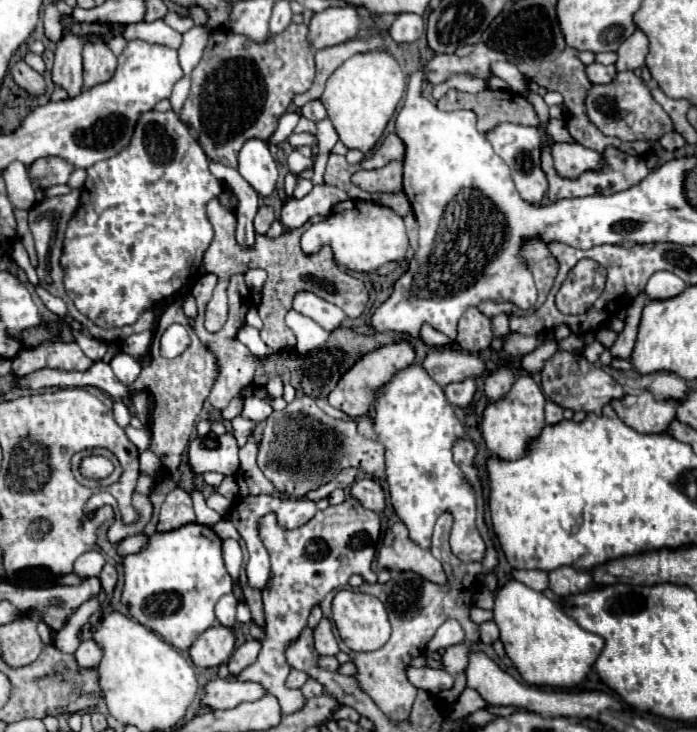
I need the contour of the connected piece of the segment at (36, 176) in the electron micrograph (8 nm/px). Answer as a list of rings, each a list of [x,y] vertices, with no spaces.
[[[43,158],[35,160],[29,166],[33,188],[47,188],[53,184],[65,184],[75,168],[61,158]]]

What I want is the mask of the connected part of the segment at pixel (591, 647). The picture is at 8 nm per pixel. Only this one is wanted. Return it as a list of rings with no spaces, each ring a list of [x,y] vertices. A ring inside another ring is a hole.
[[[509,580],[495,594],[493,620],[499,628],[499,640],[507,656],[527,684],[573,688],[585,680],[605,640],[583,630],[553,600],[517,580]]]

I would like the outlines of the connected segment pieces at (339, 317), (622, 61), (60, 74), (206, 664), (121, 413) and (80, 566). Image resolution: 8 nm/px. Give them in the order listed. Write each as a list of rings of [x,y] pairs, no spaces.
[[[301,290],[301,292],[295,294],[293,308],[297,312],[303,312],[305,316],[311,316],[315,322],[319,322],[329,332],[339,328],[341,322],[345,320],[345,312],[341,308],[337,308],[335,304],[319,298],[317,294],[313,294],[309,290]]]
[[[635,30],[617,50],[617,72],[621,70],[637,70],[645,64],[647,56],[647,36],[641,30]]]
[[[65,36],[57,42],[55,48],[55,64],[51,70],[51,78],[55,86],[67,90],[73,98],[83,90],[83,66],[81,66],[81,48],[83,38],[79,36]]]
[[[213,626],[193,642],[193,646],[189,648],[189,656],[199,668],[213,668],[223,664],[231,656],[233,644],[235,636],[231,628]]]
[[[117,400],[117,402],[113,404],[113,416],[115,416],[115,422],[117,422],[121,428],[127,428],[127,426],[129,426],[131,414],[129,414],[127,406],[125,406],[121,400]]]
[[[85,552],[79,560],[75,560],[75,564],[73,564],[73,574],[77,574],[79,578],[97,576],[103,564],[105,564],[105,562],[99,562],[99,552]]]

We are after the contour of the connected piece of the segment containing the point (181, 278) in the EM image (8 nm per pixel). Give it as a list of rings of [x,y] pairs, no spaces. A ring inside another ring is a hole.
[[[149,110],[143,112],[135,124],[135,132],[131,136],[129,146],[125,146],[119,154],[115,154],[113,158],[101,160],[97,164],[93,164],[91,168],[87,168],[87,180],[83,184],[81,190],[81,204],[75,212],[75,216],[67,222],[67,230],[65,230],[65,240],[63,240],[63,254],[61,254],[61,268],[65,272],[63,284],[65,284],[65,292],[67,296],[73,300],[73,304],[77,306],[79,312],[83,312],[87,318],[91,318],[95,324],[99,324],[101,328],[113,328],[113,326],[125,326],[125,324],[133,324],[141,312],[145,312],[147,308],[151,308],[155,302],[169,298],[173,294],[177,294],[179,290],[185,290],[185,286],[197,276],[197,270],[201,270],[201,260],[205,250],[209,248],[211,240],[213,240],[213,228],[207,220],[205,208],[207,202],[215,196],[221,194],[221,182],[209,172],[207,166],[207,156],[203,152],[203,148],[199,146],[199,142],[191,136],[191,132],[181,124],[181,120],[177,118],[177,114],[173,110],[167,112],[159,112],[159,110]]]

